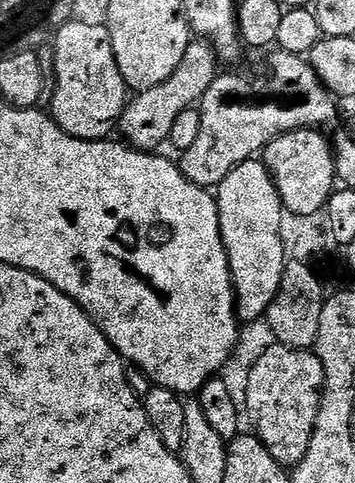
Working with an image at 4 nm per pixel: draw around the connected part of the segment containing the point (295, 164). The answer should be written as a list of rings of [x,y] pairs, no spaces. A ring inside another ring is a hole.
[[[319,128],[296,129],[274,139],[262,154],[262,160],[278,187],[285,210],[294,215],[312,216],[325,212],[328,200],[338,185],[336,155],[332,152],[331,140],[320,133],[323,132]]]

